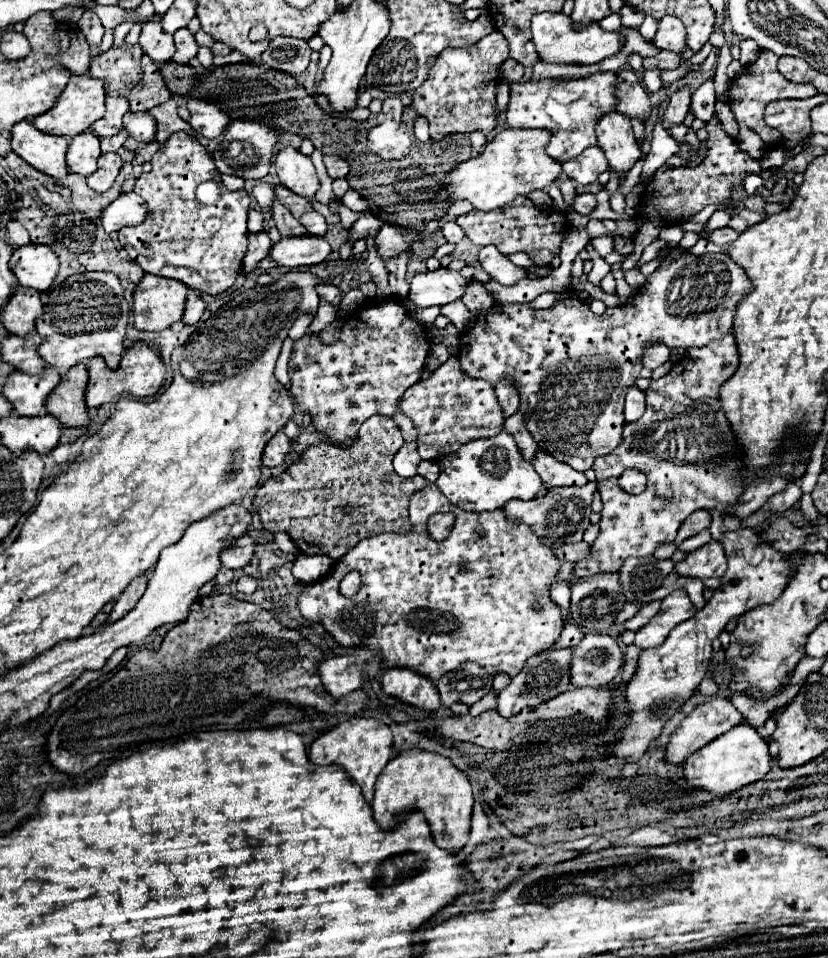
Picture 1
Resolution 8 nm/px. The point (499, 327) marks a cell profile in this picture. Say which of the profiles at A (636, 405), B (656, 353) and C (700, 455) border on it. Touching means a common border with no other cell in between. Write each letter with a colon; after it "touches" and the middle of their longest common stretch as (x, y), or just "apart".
A: touches (623, 403)
B: touches (649, 344)
C: touches (610, 451)

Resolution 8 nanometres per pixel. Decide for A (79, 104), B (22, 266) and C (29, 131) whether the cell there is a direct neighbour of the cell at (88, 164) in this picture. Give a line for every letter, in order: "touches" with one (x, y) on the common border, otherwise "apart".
A: touches (77, 134)
B: apart
C: touches (65, 156)

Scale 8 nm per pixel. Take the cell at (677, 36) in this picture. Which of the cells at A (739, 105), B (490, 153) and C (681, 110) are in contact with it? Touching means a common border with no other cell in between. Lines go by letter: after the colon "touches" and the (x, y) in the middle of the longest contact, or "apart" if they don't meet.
A: apart
B: apart
C: apart

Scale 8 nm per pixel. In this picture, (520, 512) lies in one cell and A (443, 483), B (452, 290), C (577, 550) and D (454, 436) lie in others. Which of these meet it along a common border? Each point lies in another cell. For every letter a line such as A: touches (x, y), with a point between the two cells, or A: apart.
A: touches (520, 499)
B: apart
C: touches (567, 544)
D: apart

